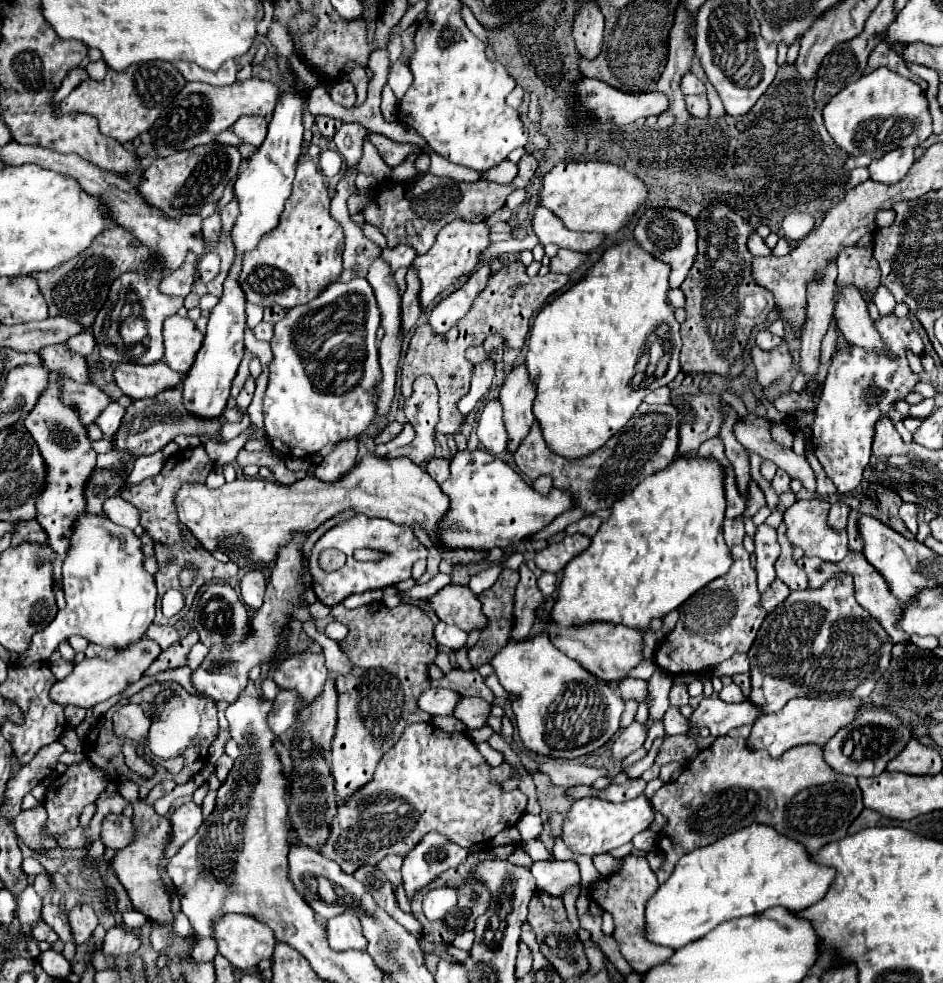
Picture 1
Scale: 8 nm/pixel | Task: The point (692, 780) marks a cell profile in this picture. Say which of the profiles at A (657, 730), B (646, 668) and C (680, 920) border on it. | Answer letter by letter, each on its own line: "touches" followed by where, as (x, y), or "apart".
A: apart
B: apart
C: touches (734, 832)

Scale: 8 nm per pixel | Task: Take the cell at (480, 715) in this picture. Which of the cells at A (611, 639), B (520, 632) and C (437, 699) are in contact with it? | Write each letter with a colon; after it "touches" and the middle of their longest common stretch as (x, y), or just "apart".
A: apart
B: apart
C: touches (455, 705)

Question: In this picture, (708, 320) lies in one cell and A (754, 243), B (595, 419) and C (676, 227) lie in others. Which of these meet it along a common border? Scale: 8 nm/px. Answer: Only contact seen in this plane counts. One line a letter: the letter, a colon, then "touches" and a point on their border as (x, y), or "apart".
A: touches (746, 244)
B: touches (680, 348)
C: touches (697, 253)

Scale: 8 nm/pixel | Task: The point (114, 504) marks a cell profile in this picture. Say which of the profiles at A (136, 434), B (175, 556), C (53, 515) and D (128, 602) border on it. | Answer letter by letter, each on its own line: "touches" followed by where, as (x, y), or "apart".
A: apart
B: touches (133, 506)
C: apart
D: touches (118, 524)

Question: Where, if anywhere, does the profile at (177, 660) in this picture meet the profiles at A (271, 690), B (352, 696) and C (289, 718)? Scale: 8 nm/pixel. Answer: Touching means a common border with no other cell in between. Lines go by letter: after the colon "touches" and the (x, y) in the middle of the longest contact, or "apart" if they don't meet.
A: apart
B: apart
C: apart

